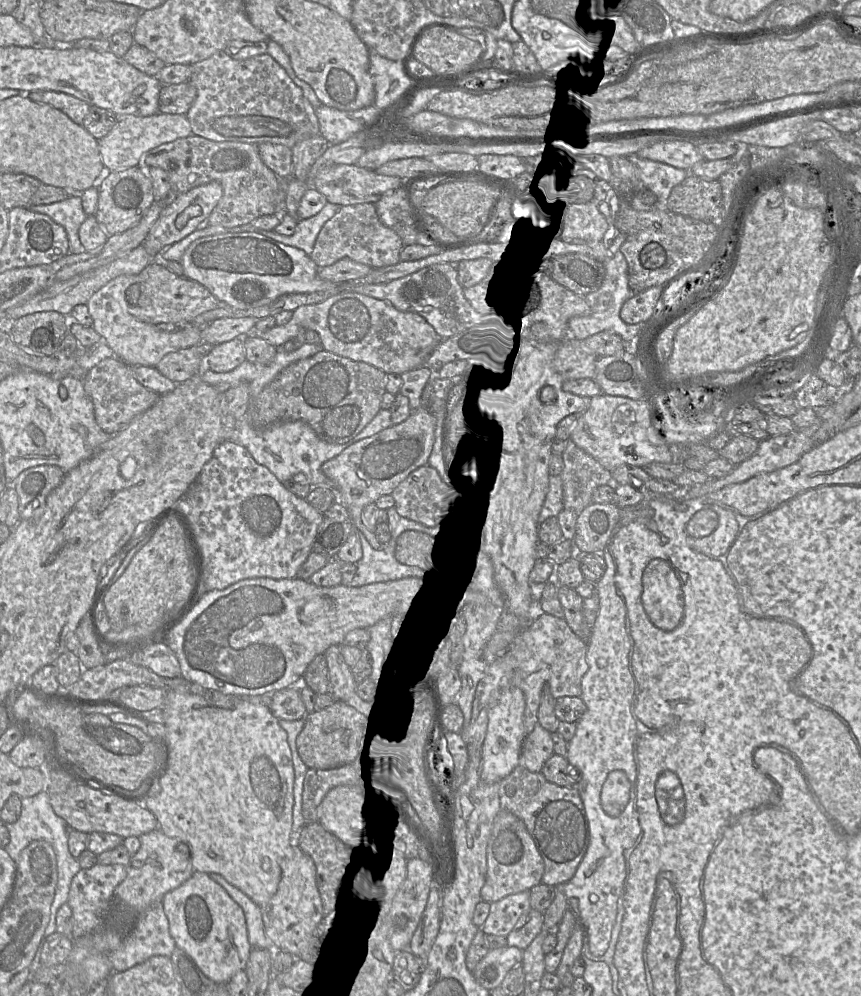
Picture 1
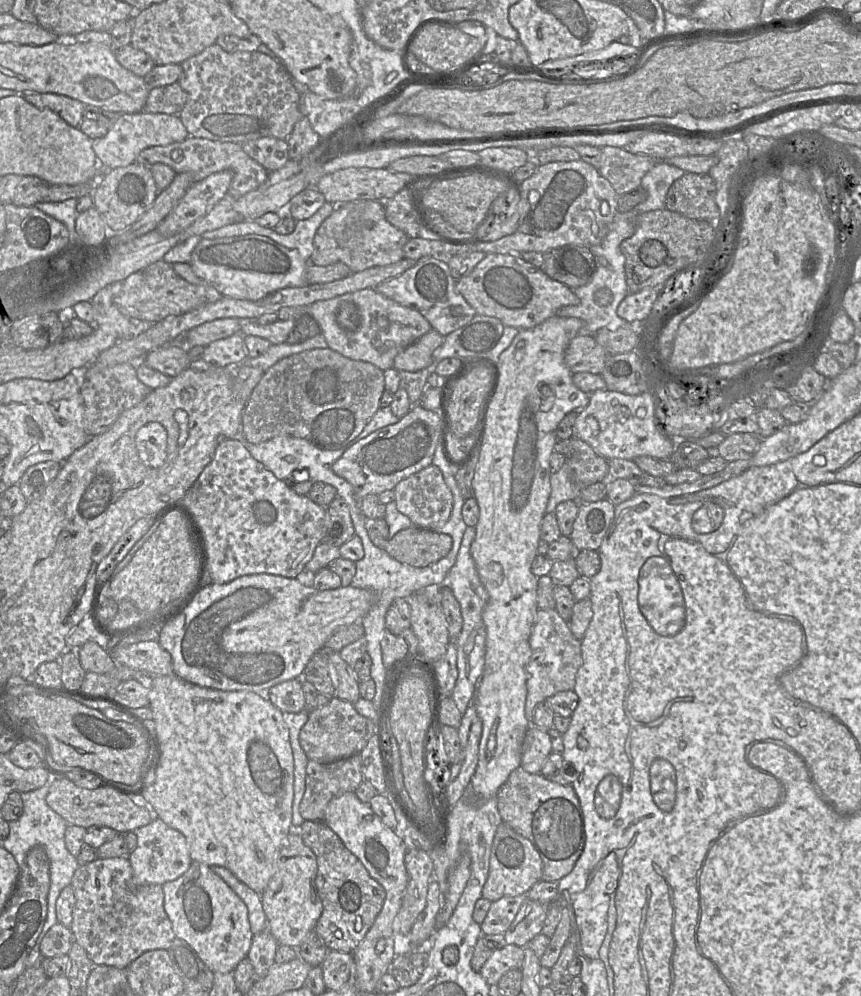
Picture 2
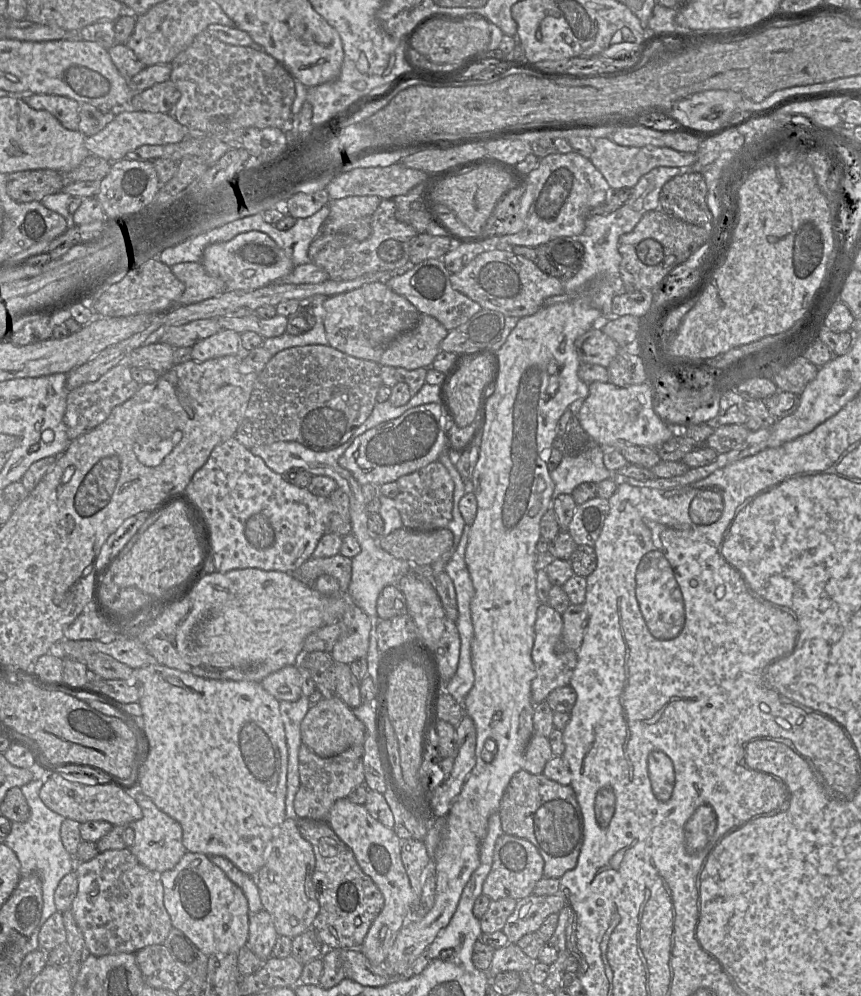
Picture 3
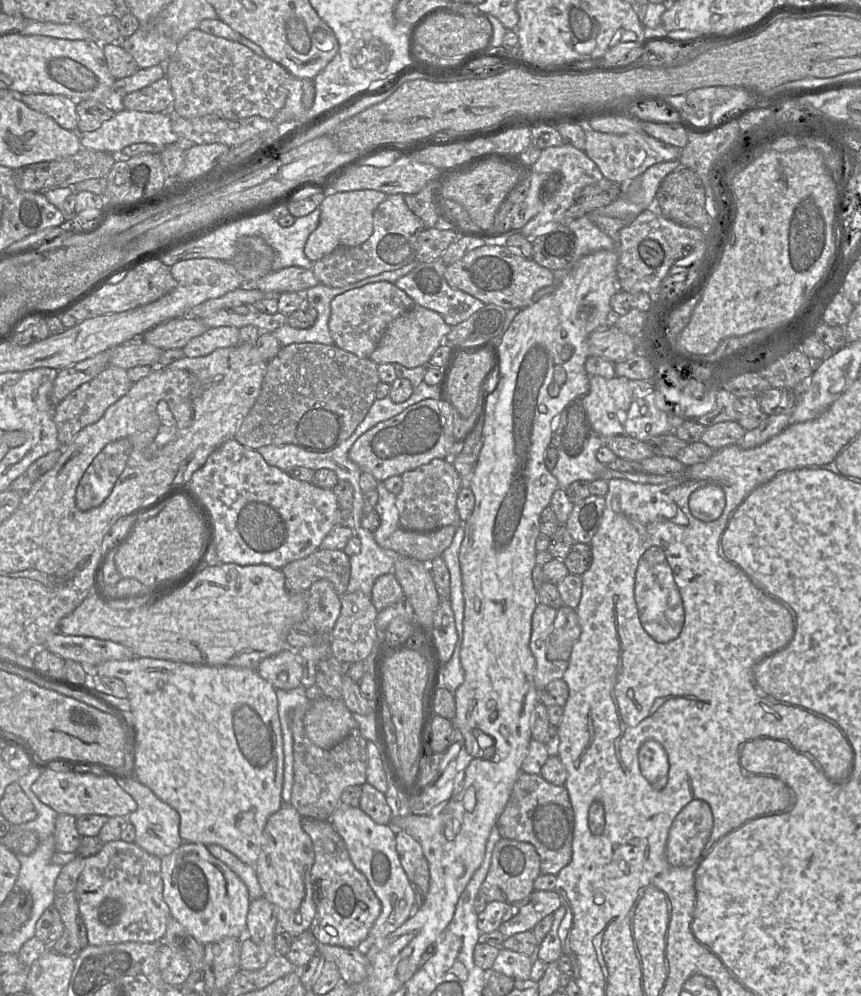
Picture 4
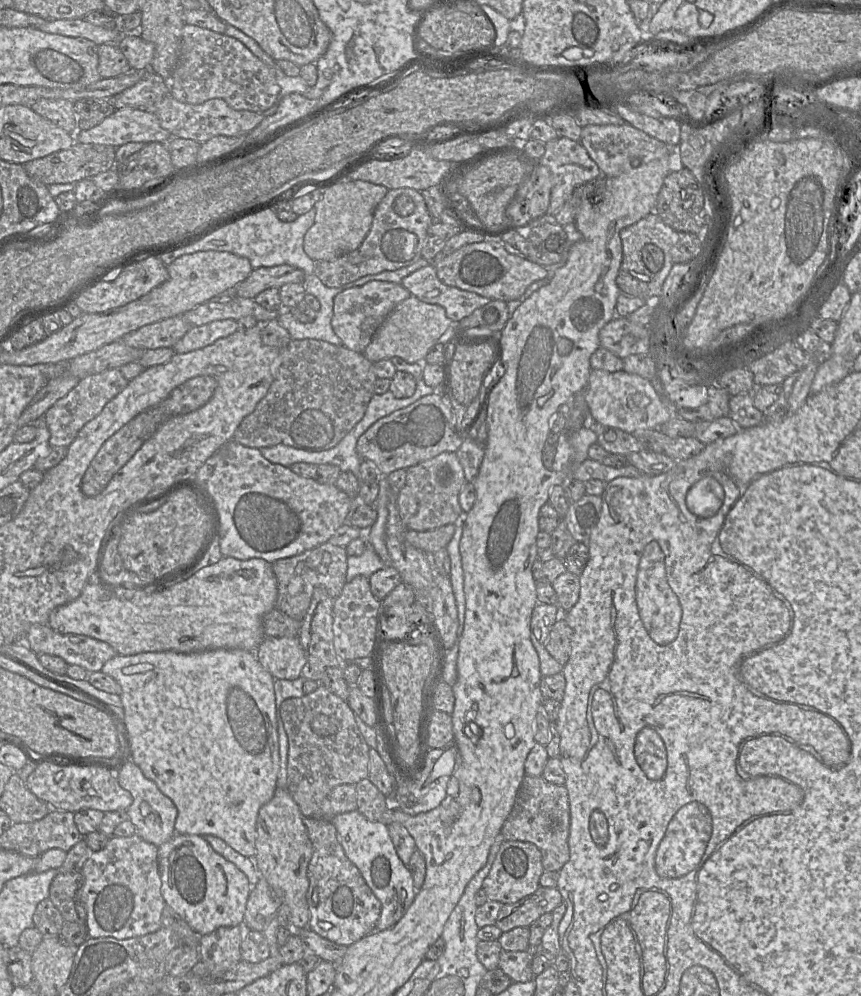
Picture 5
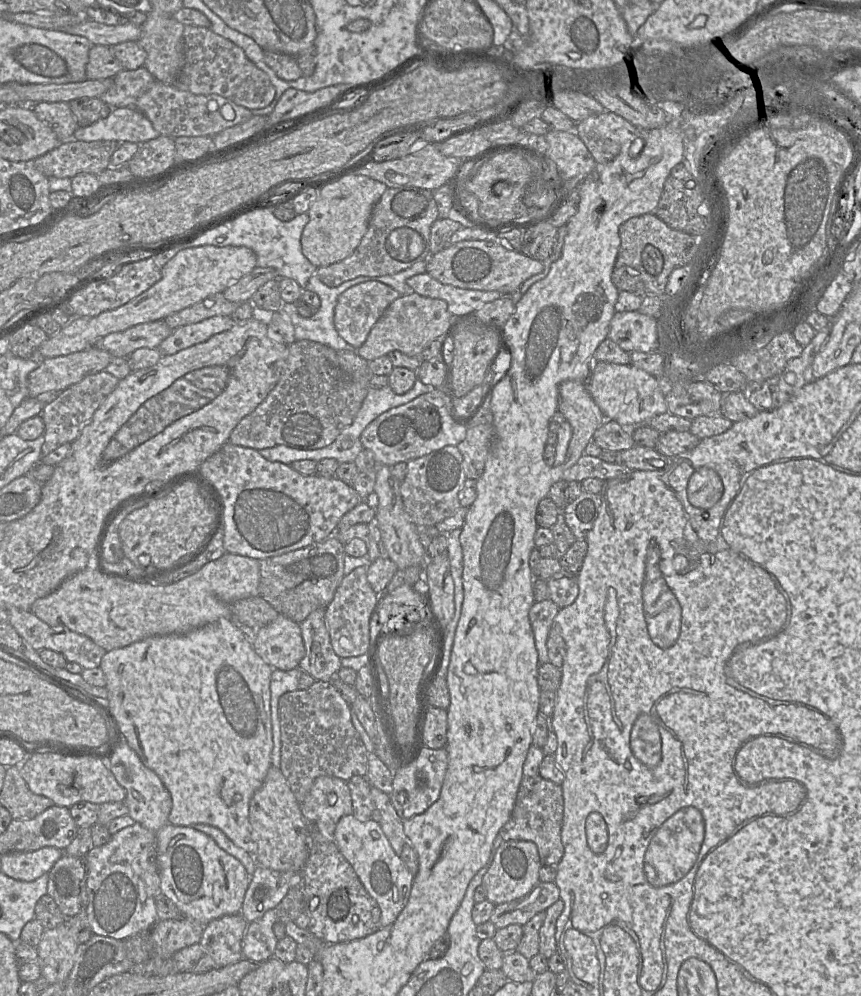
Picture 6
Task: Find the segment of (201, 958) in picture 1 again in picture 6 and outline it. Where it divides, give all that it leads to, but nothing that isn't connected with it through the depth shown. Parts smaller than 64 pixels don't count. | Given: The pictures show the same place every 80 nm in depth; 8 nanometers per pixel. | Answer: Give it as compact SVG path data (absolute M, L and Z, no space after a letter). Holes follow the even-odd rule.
M168 823L156 833L156 849L161 892L176 905L183 916L206 926L212 920L241 913L251 876L238 859L221 849L210 836L193 827Z

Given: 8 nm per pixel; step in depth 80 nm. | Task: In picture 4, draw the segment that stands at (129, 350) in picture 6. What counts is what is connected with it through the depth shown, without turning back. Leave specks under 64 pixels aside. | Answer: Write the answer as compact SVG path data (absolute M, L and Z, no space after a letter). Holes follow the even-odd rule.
M180 317L151 328L139 339L162 350L183 349L191 339L202 335L207 329L201 319Z

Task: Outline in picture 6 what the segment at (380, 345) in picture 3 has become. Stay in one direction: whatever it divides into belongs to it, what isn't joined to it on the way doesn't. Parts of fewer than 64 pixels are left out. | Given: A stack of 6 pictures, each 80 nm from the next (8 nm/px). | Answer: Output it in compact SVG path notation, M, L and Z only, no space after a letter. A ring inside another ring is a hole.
M377 281L363 282L347 289L338 297L334 311L338 334L354 348L360 348L387 307L399 297L401 295L395 289Z

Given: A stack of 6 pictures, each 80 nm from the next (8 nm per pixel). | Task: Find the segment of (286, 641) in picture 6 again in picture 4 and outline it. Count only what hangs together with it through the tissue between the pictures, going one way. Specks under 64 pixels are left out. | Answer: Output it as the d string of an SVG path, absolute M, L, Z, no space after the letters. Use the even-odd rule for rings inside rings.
M291 648L263 659L257 671L275 689L291 690L301 685L303 667L297 652Z

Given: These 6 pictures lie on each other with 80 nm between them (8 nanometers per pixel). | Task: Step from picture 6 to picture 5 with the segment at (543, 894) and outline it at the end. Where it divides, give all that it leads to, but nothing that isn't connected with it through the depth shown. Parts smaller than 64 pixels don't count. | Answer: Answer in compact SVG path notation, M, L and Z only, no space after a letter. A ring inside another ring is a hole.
M540 886L533 894L516 903L503 904L495 925L502 932L516 927L529 927L541 915L551 913L562 902L557 888Z

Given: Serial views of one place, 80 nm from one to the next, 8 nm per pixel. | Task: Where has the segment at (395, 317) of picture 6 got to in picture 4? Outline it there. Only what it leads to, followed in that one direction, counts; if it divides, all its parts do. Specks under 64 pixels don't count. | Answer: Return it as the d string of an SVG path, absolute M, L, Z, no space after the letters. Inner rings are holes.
M415 304L411 310L396 318L388 326L369 359L378 365L398 363L406 368L426 366L435 350L443 344L444 337L451 328L439 313Z

